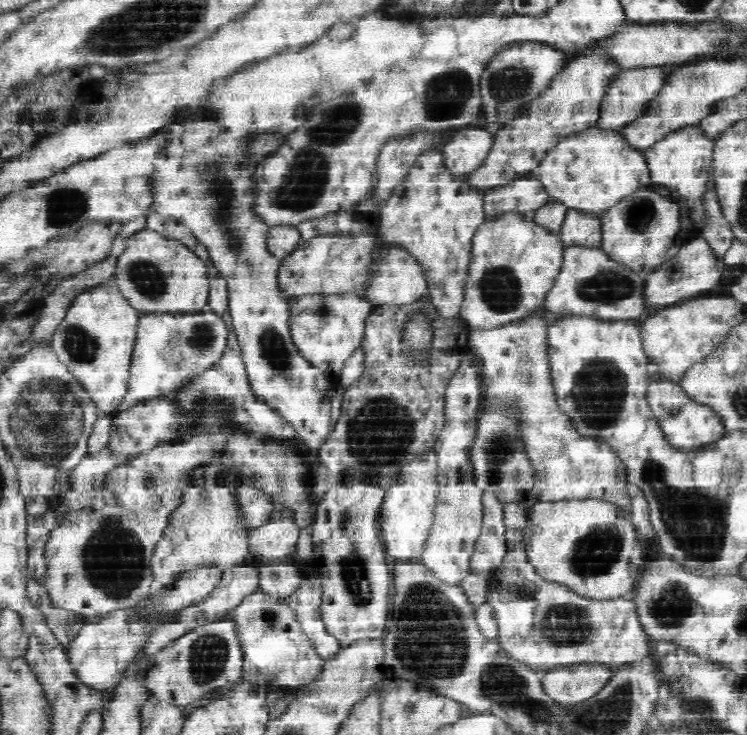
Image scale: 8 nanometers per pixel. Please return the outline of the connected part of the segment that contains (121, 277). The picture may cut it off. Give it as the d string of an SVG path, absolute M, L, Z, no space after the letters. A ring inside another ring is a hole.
M143 228L126 239L122 254L116 258L114 282L120 292L141 313L152 311L192 312L204 310L208 303L208 278L190 278L188 276L176 276L168 274L168 270L162 270L160 264L152 264L148 250L152 244L166 240L166 235L151 228Z

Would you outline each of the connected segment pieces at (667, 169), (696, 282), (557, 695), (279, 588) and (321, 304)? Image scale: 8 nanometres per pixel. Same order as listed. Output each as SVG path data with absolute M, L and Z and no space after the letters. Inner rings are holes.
M698 124L682 127L670 134L665 134L664 138L658 139L652 146L643 150L650 169L651 183L663 185L678 192L682 198L682 205L686 202L693 204L693 210L695 210L693 220L700 224L700 228L704 225L704 212L702 212L702 204L700 204L700 196L709 180L708 166L710 166L712 146L712 139L705 135L704 129Z
M704 237L686 239L674 258L664 261L652 274L646 278L647 304L650 308L660 308L672 305L688 296L696 296L700 292L708 292L722 282L722 271L725 267L722 258L715 253L714 247Z
M581 663L558 667L544 673L544 690L554 700L573 705L598 694L614 673L614 668L607 663Z
M274 561L258 566L259 590L284 599L300 584L297 561Z
M313 291L306 294L298 294L291 303L291 320L294 320L294 326L291 326L291 335L296 346L301 353L314 365L322 370L339 376L341 370L346 365L348 358L357 348L363 346L365 335L365 326L375 305L369 301L366 296L355 291L334 292L326 294L323 291ZM304 314L318 314L318 322L324 322L320 332L308 330L308 326L302 320Z

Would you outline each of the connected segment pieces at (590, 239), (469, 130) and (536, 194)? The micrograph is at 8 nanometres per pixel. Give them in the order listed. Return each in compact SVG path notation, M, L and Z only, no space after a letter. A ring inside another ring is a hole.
M570 208L560 233L566 247L574 245L601 247L603 241L601 217L596 212Z
M483 125L468 126L451 132L452 140L442 153L448 170L459 178L471 177L487 160L495 146L495 135Z
M528 170L505 186L486 190L485 213L488 219L508 210L531 216L551 201L536 170Z

